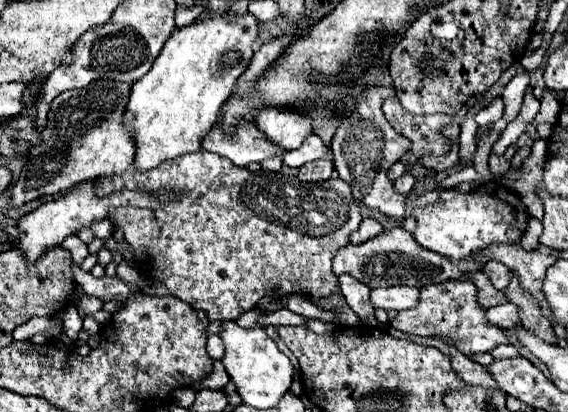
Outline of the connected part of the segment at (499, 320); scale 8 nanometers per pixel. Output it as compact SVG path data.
M500 304L500 306L488 308L488 310L486 310L486 318L488 318L494 326L500 326L500 328L504 328L504 330L510 330L510 328L514 328L514 326L520 324L518 306L512 306L512 304Z

